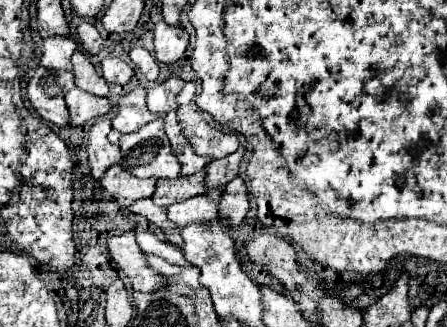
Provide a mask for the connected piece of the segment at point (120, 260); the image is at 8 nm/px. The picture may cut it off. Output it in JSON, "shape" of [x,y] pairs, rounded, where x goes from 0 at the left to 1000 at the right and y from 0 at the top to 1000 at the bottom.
{"shape":[[[280,709],[271,722],[244,728],[244,771],[253,801],[280,832],[293,856],[298,887],[306,893],[347,893],[374,875],[374,856],[360,838],[347,838],[338,813],[329,813],[324,771],[311,758],[302,709]]]}

